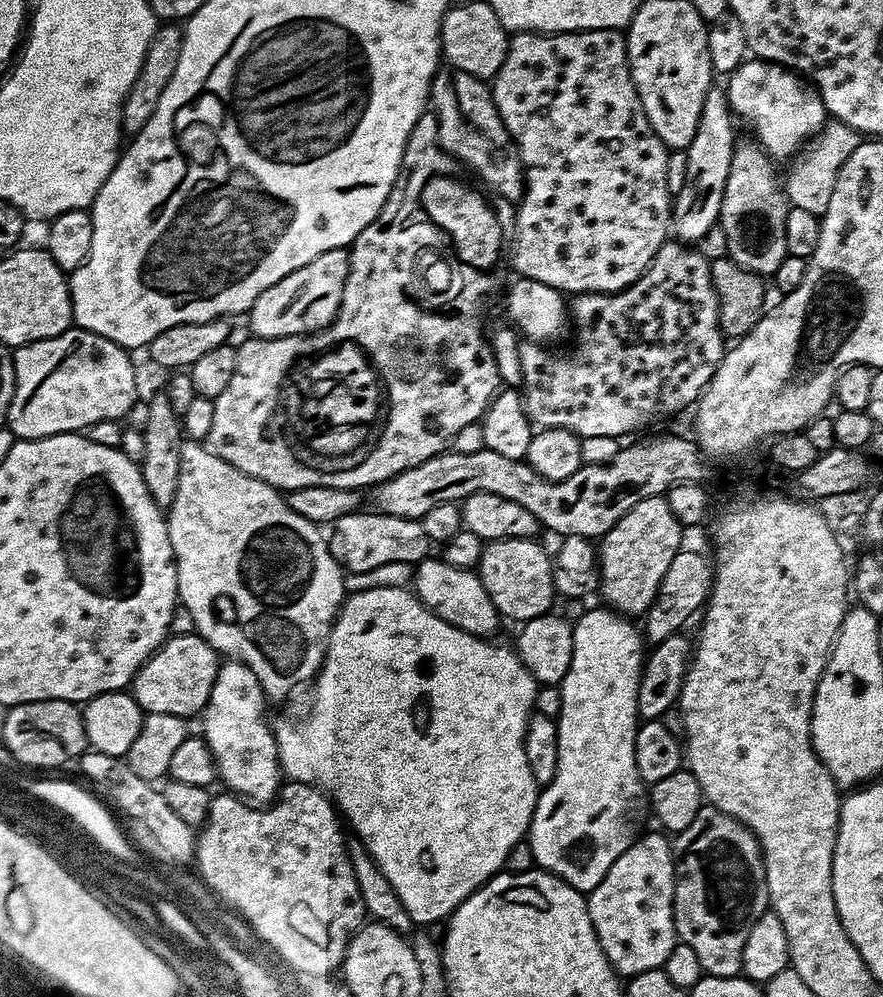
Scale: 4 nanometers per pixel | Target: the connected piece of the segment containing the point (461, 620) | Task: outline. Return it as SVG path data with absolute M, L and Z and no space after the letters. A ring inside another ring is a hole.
M442 558L422 560L414 568L414 591L435 616L475 636L491 637L491 632L502 623L490 594L486 594L486 586L482 586L479 575L471 568L450 566Z

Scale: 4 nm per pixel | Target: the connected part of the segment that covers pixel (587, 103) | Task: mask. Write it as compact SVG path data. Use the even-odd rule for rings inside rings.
M592 28L588 32L518 32L515 33L508 41L508 49L506 50L506 58L502 62L502 66L498 70L498 74L493 76L490 81L492 97L494 98L494 106L498 106L498 114L502 118L502 122L506 126L506 130L512 136L512 141L516 144L516 149L520 155L520 161L524 167L524 198L519 201L516 212L516 241L511 241L510 252L512 248L512 264L516 267L515 275L520 278L527 278L534 282L542 282L546 286L556 288L562 294L579 294L582 292L620 292L626 286L630 286L638 279L650 266L650 262L654 258L654 254L658 254L658 250L669 239L670 221L672 218L672 202L673 193L668 190L666 182L666 166L668 165L668 154L670 149L664 145L662 138L658 138L658 134L654 134L654 126L650 126L650 118L646 118L646 110L642 106L642 102L638 98L638 90L632 81L632 72L628 68L628 42L623 31L614 28Z

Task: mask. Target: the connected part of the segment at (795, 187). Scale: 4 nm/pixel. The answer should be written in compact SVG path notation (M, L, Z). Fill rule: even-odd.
M839 122L825 123L824 127L815 138L808 141L806 147L791 161L792 169L788 172L788 180L783 181L782 187L787 195L788 203L791 207L801 208L802 210L810 210L810 214L823 217L826 206L830 202L830 194L834 190L834 182L836 181L836 172L844 165L846 158L850 158L850 154L854 154L854 150L862 143L861 133L856 132L850 126Z

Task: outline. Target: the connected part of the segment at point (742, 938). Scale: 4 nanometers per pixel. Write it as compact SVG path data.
M705 806L698 810L694 822L686 826L686 830L678 833L674 840L674 855L676 857L676 889L674 890L674 902L672 903L672 917L679 943L690 946L698 957L705 974L710 976L739 976L742 972L742 950L746 950L746 938L750 934L750 926L762 918L764 912L769 911L768 887L766 886L766 874L764 873L764 856L760 852L760 844L756 835L742 822L735 820L730 814L711 806Z

